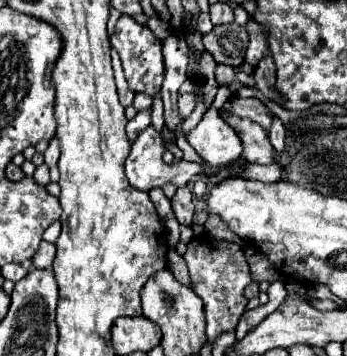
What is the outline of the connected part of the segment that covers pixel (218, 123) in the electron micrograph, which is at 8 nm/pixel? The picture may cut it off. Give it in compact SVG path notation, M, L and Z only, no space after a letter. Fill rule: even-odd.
M221 86L199 125L185 135L187 143L199 153L199 157L213 167L223 167L225 163L235 161L243 153L241 139L218 113L219 108L232 95L227 86Z

